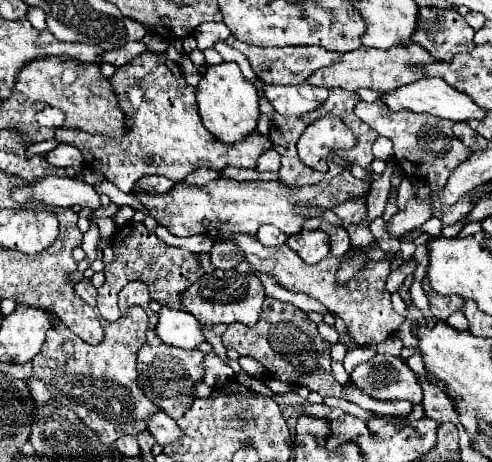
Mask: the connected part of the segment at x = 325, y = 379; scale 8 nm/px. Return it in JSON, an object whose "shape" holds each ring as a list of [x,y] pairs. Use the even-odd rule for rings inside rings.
{"shape":[[[265,298],[263,312],[257,322],[257,326],[241,326],[231,324],[227,332],[223,334],[225,348],[237,350],[241,356],[251,356],[257,362],[261,362],[267,372],[275,380],[293,382],[297,386],[307,386],[309,390],[325,396],[337,396],[341,398],[343,384],[339,384],[331,374],[329,364],[329,342],[325,342],[319,332],[317,324],[307,318],[305,312],[295,308],[291,302],[281,302],[275,298]]]}

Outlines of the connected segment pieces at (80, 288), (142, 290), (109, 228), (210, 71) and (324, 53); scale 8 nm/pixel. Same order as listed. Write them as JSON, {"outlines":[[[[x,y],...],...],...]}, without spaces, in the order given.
{"outlines":[[[[81,280],[81,282],[77,282],[77,286],[75,286],[75,292],[89,304],[89,306],[93,306],[95,308],[95,294],[97,294],[97,290],[95,290],[95,286],[91,284],[91,280]]],[[[129,282],[121,292],[119,292],[119,306],[127,308],[127,306],[141,306],[141,308],[149,308],[149,290],[141,284],[141,282]]],[[[95,218],[93,222],[98,226],[101,237],[111,237],[115,232],[115,223],[111,218]]],[[[221,62],[217,66],[207,66],[205,72],[201,74],[195,98],[203,126],[221,142],[239,142],[257,128],[257,118],[261,114],[257,90],[251,82],[245,80],[241,68],[235,62]]],[[[229,36],[227,38],[227,44],[237,48],[239,52],[243,52],[249,62],[251,62],[251,68],[253,72],[267,84],[267,82],[273,82],[273,84],[303,84],[315,70],[323,68],[323,66],[331,66],[335,62],[339,62],[341,54],[339,52],[329,52],[325,48],[319,48],[319,46],[287,46],[287,48],[257,48],[257,46],[251,46],[251,44],[245,44],[245,42],[239,42],[235,36]]]]}

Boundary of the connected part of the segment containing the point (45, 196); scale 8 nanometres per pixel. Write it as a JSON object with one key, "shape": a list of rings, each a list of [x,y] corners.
{"shape":[[[41,178],[35,184],[29,184],[27,188],[15,188],[13,200],[19,204],[25,202],[45,202],[55,206],[87,206],[91,210],[101,208],[99,194],[93,186],[85,184],[83,180],[75,178]]]}

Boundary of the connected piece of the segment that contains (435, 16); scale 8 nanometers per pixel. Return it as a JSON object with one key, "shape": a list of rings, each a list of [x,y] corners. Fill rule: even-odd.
{"shape":[[[419,8],[419,30],[415,42],[429,50],[437,60],[449,62],[455,54],[475,48],[475,30],[455,8]]]}

